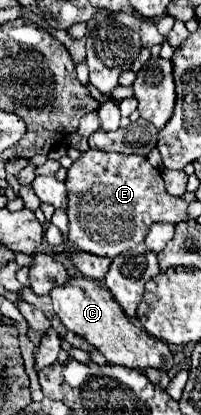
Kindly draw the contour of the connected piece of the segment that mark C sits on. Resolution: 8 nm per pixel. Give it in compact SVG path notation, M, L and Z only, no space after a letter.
M86 277L70 279L66 287L54 287L50 297L54 303L54 313L64 323L64 327L84 337L106 357L108 363L132 367L138 371L144 371L148 367L170 371L174 367L174 357L170 353L168 343L164 343L162 339L154 341L154 337L150 337L142 327L128 319L122 307L118 307L114 297L110 295L110 291L98 285L98 281Z

